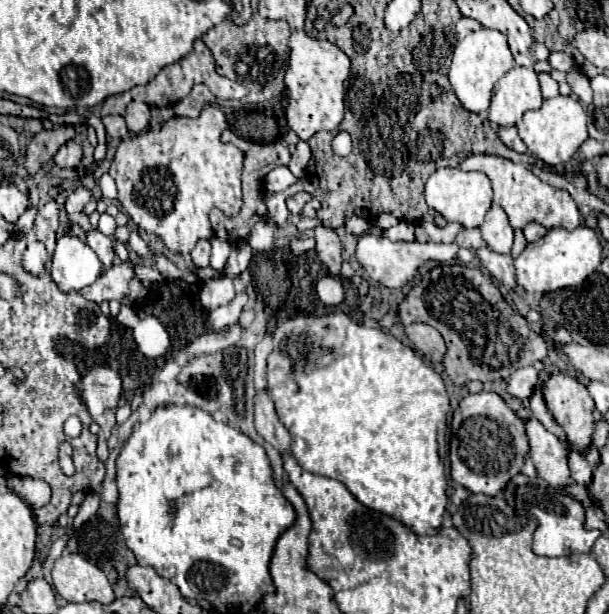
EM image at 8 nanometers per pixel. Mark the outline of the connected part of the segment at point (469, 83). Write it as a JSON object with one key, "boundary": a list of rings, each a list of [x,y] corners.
{"boundary":[[[481,28],[457,42],[455,50],[453,50],[453,62],[449,68],[449,82],[465,110],[475,112],[475,114],[485,114],[489,108],[491,90],[493,90],[495,82],[503,74],[507,74],[513,66],[515,66],[515,60],[511,56],[511,50],[507,46],[507,40],[503,38],[503,34],[499,34],[499,30]]]}

